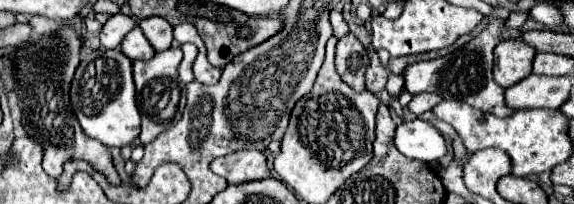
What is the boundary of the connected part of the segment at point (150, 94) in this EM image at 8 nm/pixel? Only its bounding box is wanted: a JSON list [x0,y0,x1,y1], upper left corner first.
[133,47,185,145]

